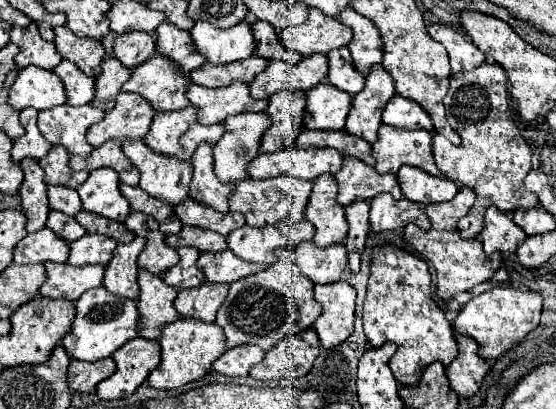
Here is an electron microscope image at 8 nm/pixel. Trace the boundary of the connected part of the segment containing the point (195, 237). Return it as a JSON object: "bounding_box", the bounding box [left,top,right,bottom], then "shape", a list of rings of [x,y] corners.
{"bounding_box":[166,228,226,252],"shape":[[[182,228],[180,234],[170,234],[166,236],[166,242],[174,248],[180,246],[196,246],[200,250],[212,250],[212,252],[222,252],[226,250],[226,238],[218,232],[210,232],[204,228]]]}

